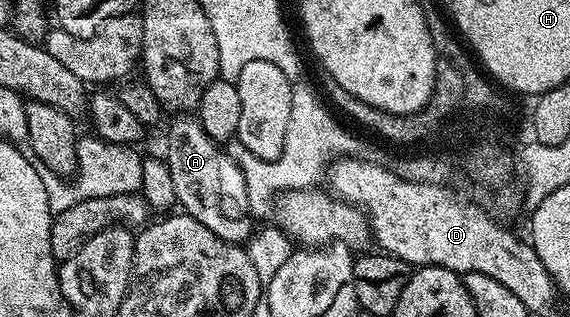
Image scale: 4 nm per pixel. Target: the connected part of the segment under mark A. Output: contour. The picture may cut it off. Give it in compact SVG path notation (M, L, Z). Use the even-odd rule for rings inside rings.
M176 115L168 125L168 153L170 179L174 182L174 195L179 208L188 216L198 219L202 227L210 227L218 239L226 239L231 245L247 242L254 232L254 221L232 201L247 198L248 189L240 161L227 153L219 141L210 139L199 120L192 115Z

